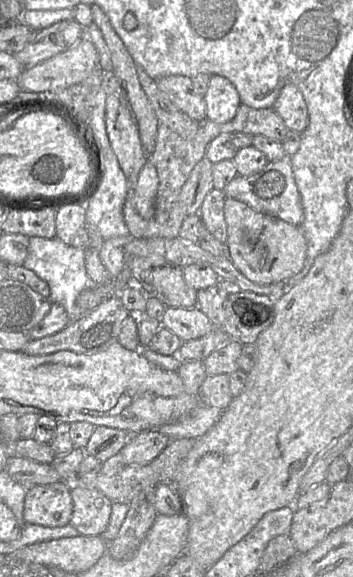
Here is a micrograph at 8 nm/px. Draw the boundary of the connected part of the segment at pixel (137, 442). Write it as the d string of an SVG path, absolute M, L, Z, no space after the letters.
M146 430L130 436L120 450L125 465L146 465L151 463L171 440L157 430Z

